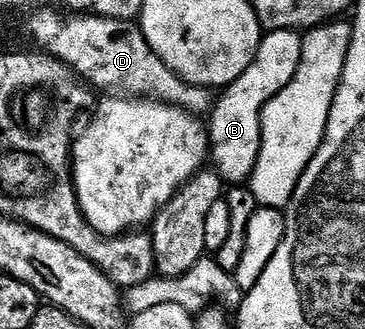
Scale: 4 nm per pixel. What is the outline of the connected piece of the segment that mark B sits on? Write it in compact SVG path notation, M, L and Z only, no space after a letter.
M275 29L267 32L262 38L257 55L254 56L254 62L244 71L244 75L239 81L233 81L225 90L226 93L218 101L218 106L213 106L214 114L208 121L208 145L212 150L212 161L214 157L213 168L222 178L223 182L240 181L246 183L249 175L253 172L258 161L258 149L261 148L261 113L264 107L264 101L257 97L258 85L254 81L278 81L285 83L294 78L294 72L298 69L298 64L302 58L302 38L301 32L292 29Z

